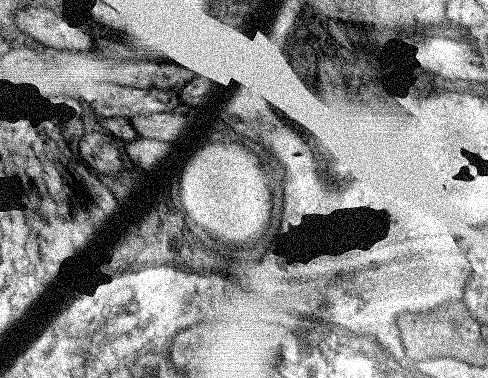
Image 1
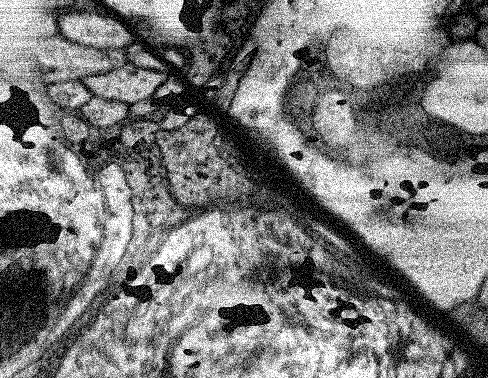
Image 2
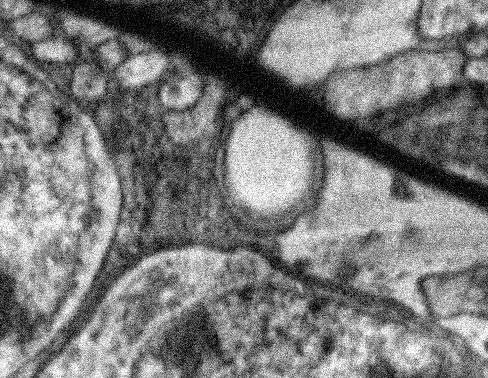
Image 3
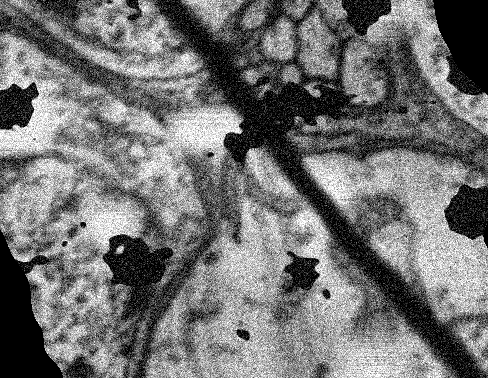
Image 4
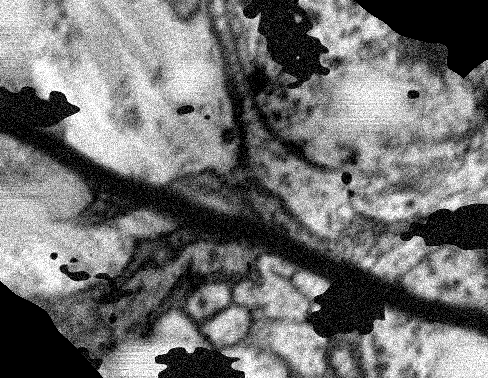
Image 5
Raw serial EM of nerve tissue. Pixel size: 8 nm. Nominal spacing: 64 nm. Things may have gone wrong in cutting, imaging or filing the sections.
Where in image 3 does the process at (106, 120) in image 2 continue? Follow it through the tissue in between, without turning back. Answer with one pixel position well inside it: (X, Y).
(136, 72)

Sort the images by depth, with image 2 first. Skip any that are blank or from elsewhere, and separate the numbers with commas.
2, 4, 5, 1, 3

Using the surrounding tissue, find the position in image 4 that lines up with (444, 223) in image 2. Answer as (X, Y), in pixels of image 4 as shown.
(292, 330)

